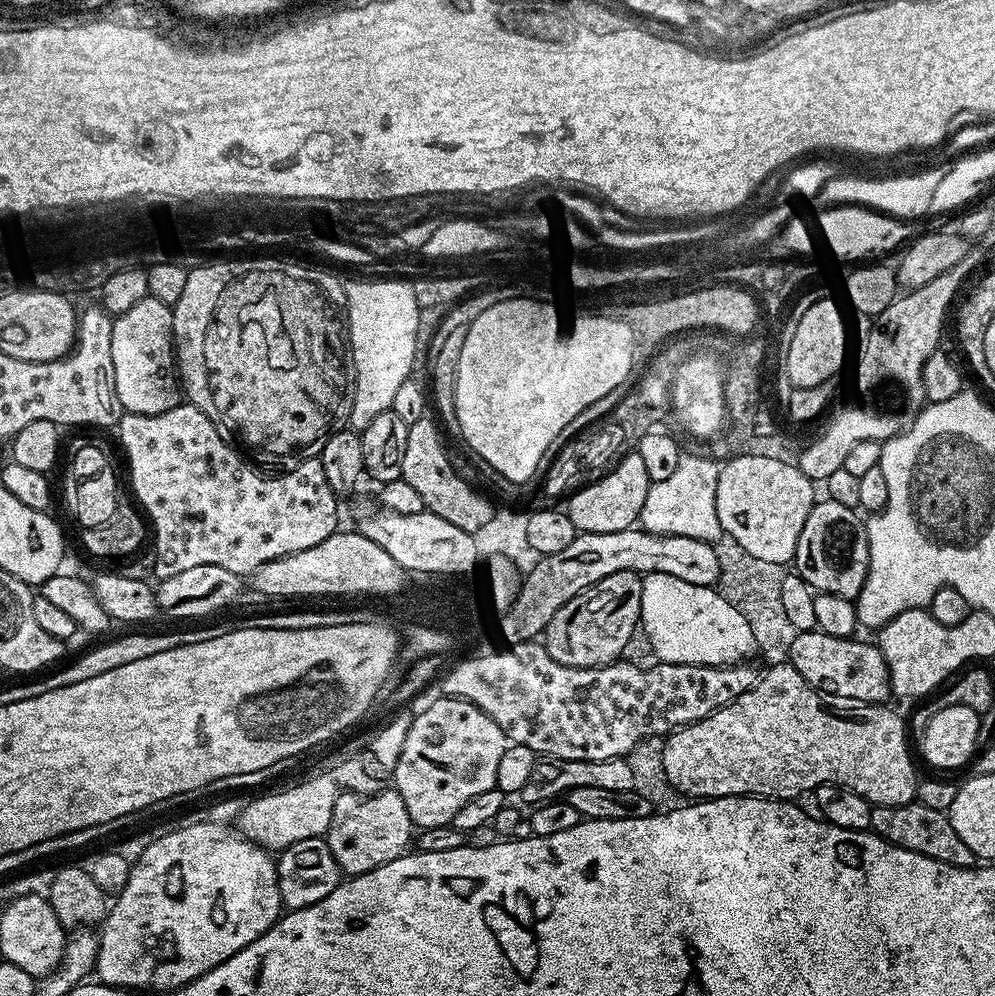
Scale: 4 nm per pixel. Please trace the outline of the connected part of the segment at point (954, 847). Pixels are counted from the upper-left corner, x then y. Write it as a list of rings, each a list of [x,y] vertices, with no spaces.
[[[918,802],[902,806],[873,807],[871,831],[894,846],[914,850],[914,854],[926,854],[926,858],[946,862],[950,866],[970,868],[977,863],[970,846],[966,846],[966,842],[962,842],[962,838],[958,838],[954,826],[950,826],[947,812],[930,810],[930,806],[922,806]]]

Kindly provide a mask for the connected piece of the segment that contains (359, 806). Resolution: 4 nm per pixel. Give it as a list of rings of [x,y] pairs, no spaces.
[[[345,790],[334,802],[332,824],[328,827],[326,839],[341,873],[351,878],[405,855],[414,840],[414,825],[410,814],[406,814],[406,802],[402,802],[394,790],[381,790],[371,796]]]

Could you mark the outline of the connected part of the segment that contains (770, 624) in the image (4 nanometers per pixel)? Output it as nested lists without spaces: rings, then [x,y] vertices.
[[[731,538],[721,541],[721,544],[715,545],[720,567],[720,595],[726,597],[739,610],[746,622],[750,622],[750,630],[754,634],[756,648],[759,651],[764,651],[768,656],[776,656],[772,658],[787,657],[797,632],[794,626],[790,626],[782,606],[782,578],[786,574],[785,565],[754,558],[754,554],[742,550],[742,546],[738,546]]]

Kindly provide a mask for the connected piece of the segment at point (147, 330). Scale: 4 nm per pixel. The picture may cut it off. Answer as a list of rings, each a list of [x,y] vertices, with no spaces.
[[[147,295],[142,302],[134,302],[130,310],[112,321],[112,357],[114,358],[114,386],[118,390],[118,402],[128,414],[162,414],[175,408],[182,400],[182,384],[178,379],[178,365],[172,339],[172,308],[166,302]]]

